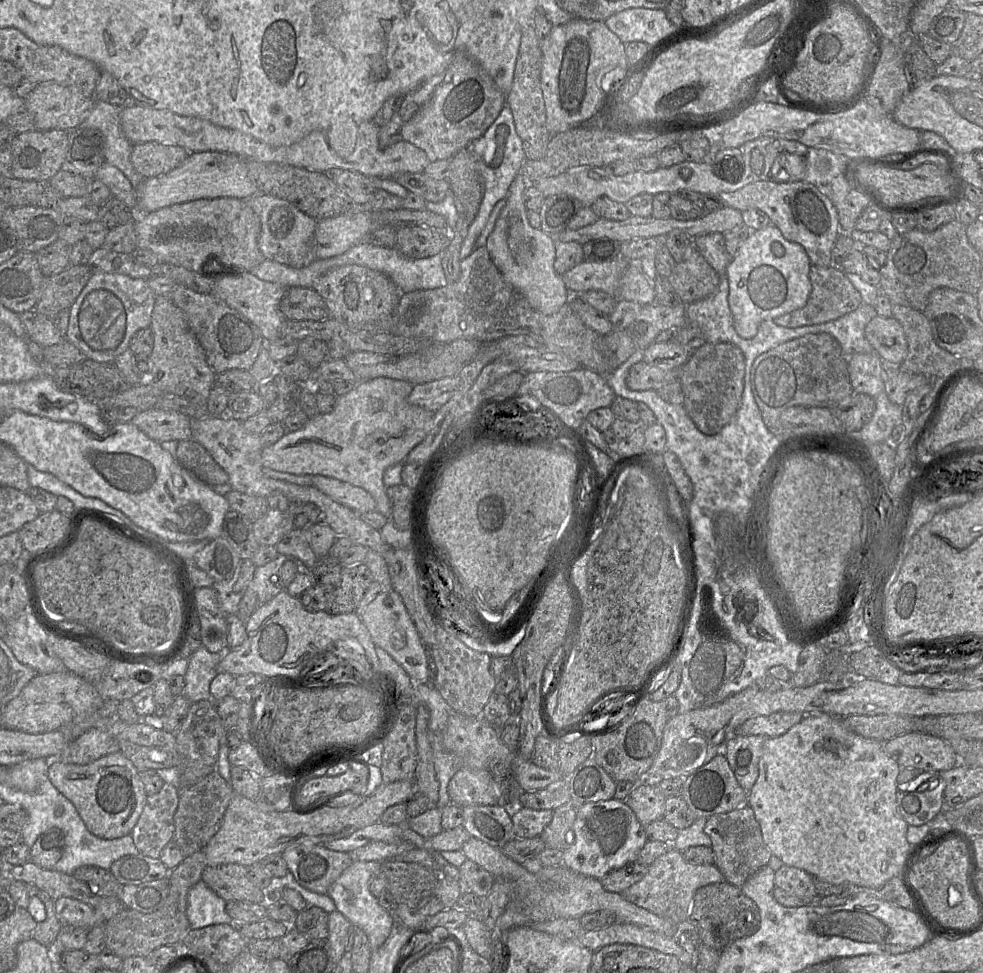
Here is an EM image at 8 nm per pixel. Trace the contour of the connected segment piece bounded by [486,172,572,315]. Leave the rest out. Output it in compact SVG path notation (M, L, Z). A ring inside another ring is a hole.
M519 172L511 183L506 205L492 233L486 241L490 257L505 281L521 293L529 304L544 315L552 315L569 302L571 293L565 286L562 275L554 269L555 242L552 236L541 229L533 228L527 218L524 190L531 183Z

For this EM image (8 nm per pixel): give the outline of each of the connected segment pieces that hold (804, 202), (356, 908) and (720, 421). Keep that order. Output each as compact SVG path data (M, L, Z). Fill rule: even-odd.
M757 181L757 182L748 184L744 186L743 188L736 190L734 192L722 192L719 195L720 195L720 198L723 200L723 202L725 203L725 206L734 208L736 210L739 210L740 212L747 211L750 209L758 209L764 212L770 218L771 224L775 225L781 231L785 239L787 239L790 242L797 243L805 249L810 259L811 265L818 265L822 267L831 266L832 265L832 249L834 247L836 239L840 233L847 233L847 232L842 232L840 229L837 208L832 203L832 201L823 193L821 193L820 190L815 185L807 183L807 182L797 181L797 182L791 182L791 183L777 183L773 181Z
M353 861L333 882L327 893L334 901L336 909L353 926L361 928L366 933L372 950L379 948L386 941L394 923L393 914L379 905L378 899L369 889L370 879L378 871L381 871L381 862Z
M705 343L679 369L684 394L683 406L699 431L708 436L719 433L737 413L744 390L745 357L730 343Z

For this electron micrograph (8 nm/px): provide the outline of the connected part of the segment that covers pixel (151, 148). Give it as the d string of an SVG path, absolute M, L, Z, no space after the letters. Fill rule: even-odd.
M152 141L134 145L130 159L134 169L148 178L168 173L188 156L189 152L180 146Z

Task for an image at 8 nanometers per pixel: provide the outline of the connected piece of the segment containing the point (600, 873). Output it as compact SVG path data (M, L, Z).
M615 798L584 803L579 808L573 824L574 843L563 851L563 864L573 872L601 880L613 870L637 861L648 841L644 826L632 809Z

